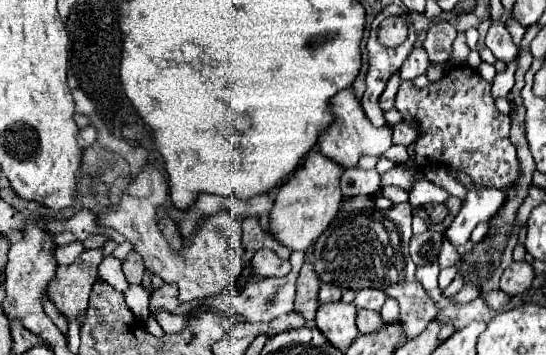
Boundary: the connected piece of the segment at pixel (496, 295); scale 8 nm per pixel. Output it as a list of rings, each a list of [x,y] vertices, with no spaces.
[[[496,290],[496,292],[488,292],[486,302],[488,302],[488,306],[492,306],[494,310],[502,310],[502,308],[506,308],[506,304],[510,302],[510,298],[512,298],[510,294]]]

